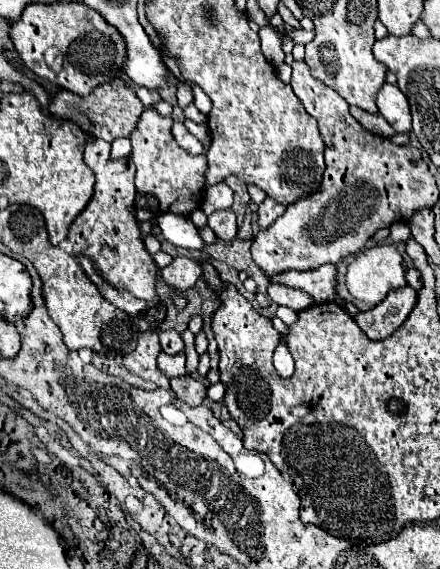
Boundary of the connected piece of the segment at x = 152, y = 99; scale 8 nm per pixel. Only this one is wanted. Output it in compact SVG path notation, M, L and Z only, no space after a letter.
M137 87L137 89L135 89L135 95L137 95L139 101L145 105L145 109L155 107L155 105L161 101L161 97L159 97L157 91L151 91L151 89L145 89L145 87Z

